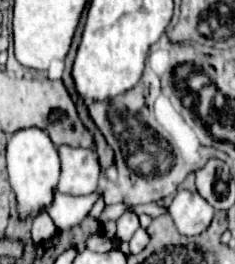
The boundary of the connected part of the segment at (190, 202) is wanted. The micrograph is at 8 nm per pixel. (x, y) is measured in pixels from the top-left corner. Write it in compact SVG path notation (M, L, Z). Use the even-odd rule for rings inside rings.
M178 190L170 206L164 206L162 212L168 212L180 234L186 236L194 236L206 230L214 216L214 208L198 192L190 190Z

